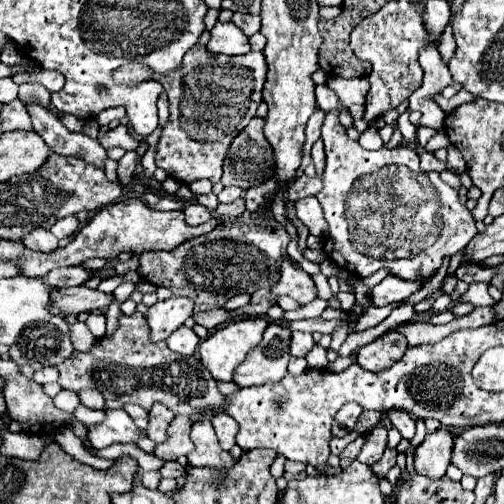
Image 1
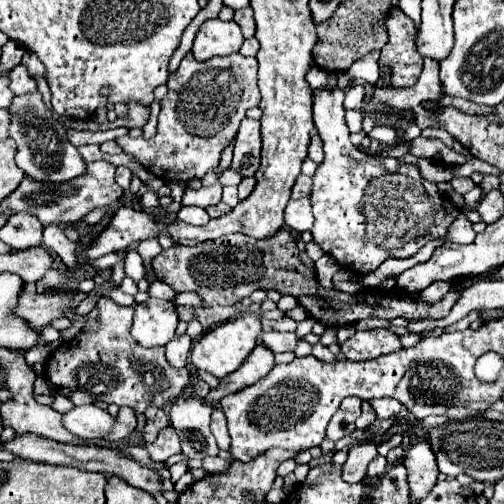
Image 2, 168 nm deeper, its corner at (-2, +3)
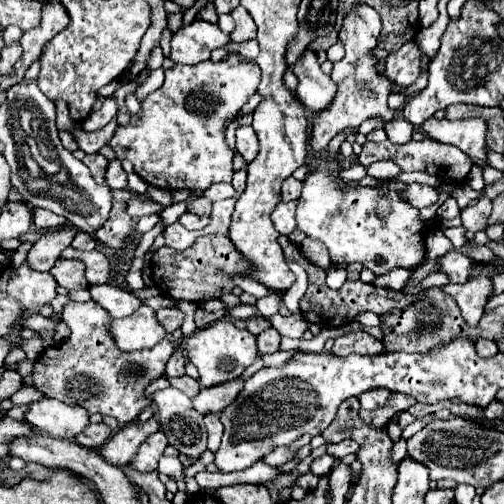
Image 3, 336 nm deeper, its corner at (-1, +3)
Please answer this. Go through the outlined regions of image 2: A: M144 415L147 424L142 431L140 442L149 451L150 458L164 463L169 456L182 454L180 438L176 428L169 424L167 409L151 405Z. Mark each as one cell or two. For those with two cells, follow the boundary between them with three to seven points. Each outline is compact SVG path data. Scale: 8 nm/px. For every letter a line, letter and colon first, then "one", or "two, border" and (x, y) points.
A: two, border (169, 425), (166, 425), (153, 441), (143, 443)

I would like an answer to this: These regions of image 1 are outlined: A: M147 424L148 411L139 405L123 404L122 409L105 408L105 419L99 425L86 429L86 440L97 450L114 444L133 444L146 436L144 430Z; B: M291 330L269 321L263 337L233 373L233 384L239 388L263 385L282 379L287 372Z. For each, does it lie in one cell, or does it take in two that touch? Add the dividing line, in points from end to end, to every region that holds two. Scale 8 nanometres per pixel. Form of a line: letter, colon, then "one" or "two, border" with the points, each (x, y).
A: two, border (122, 408), (135, 425), (143, 430)
B: one

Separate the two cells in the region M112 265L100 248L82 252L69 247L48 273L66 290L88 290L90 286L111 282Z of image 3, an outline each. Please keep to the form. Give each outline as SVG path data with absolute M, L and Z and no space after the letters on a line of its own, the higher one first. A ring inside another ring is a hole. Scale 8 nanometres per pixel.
M72 247L62 251L62 258L79 258L84 261L86 266L86 279L90 286L102 285L111 282L111 273L113 263L106 259L101 253L100 248L82 252Z
M58 258L48 273L52 274L59 286L66 290L88 290L90 284L85 275L86 266L79 258Z

